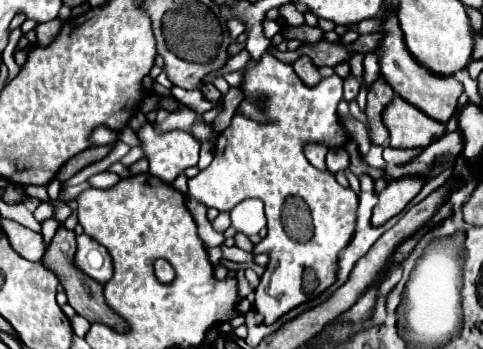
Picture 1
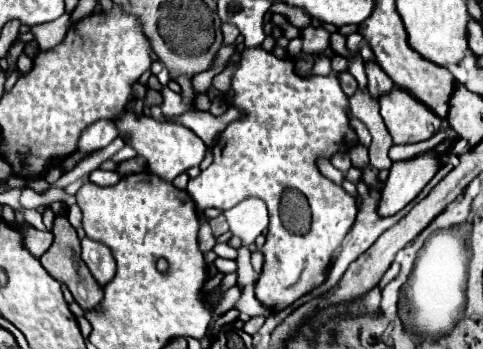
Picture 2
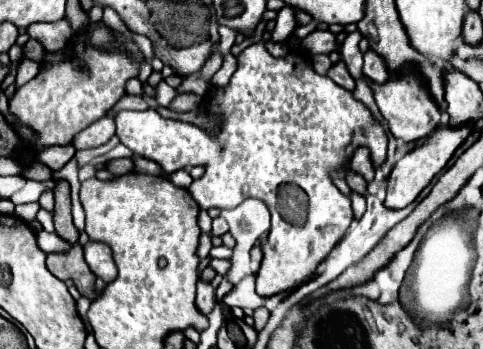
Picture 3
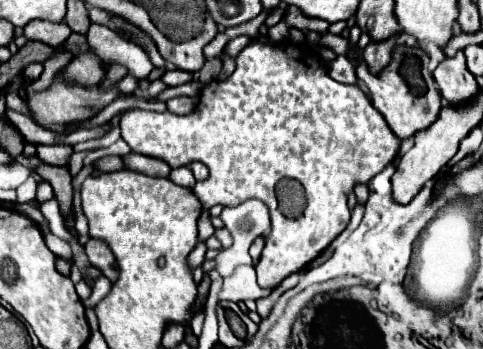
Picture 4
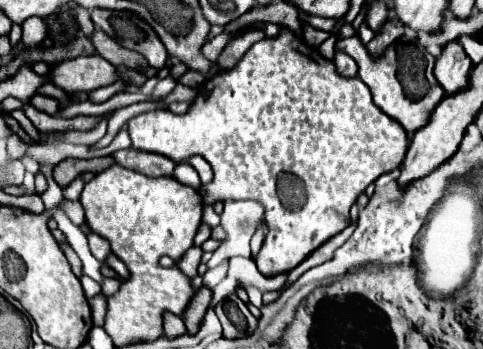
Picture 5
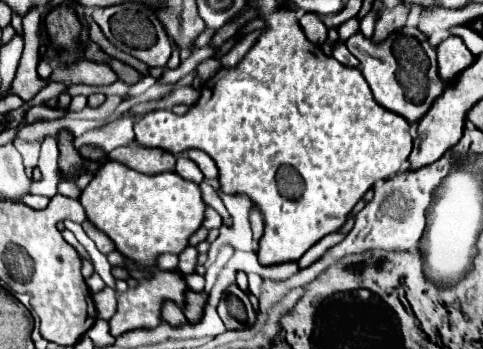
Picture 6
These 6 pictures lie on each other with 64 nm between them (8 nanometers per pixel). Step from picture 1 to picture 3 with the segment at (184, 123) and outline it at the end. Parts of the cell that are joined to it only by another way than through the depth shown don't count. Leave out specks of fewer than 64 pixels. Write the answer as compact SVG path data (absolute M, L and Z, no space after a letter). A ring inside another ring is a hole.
M160 82L156 88L156 102L164 108L170 108L170 102L176 98L176 90L172 90L166 82Z

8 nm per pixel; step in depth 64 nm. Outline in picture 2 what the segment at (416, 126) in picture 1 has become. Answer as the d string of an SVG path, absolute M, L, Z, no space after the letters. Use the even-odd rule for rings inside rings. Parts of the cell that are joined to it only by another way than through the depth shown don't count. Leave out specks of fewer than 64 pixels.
M394 88L380 100L380 114L394 144L422 142L442 128L442 120L434 112L428 112L424 104L418 104L400 88Z

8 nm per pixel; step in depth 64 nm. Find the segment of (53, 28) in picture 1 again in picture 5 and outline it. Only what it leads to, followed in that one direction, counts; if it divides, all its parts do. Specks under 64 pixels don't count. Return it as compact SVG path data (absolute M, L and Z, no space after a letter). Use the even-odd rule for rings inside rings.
M28 18L24 24L22 24L22 42L26 48L30 46L38 46L46 36L48 36L48 26L44 20L40 18Z

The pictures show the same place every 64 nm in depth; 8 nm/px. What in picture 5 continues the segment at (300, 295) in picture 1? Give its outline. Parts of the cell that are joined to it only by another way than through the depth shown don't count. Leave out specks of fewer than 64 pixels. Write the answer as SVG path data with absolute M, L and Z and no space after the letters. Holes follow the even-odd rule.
M282 26L278 38L264 38L260 42L254 44L254 52L246 52L240 62L232 68L232 70L226 70L226 72L218 72L214 78L206 80L200 90L198 90L198 96L194 98L190 110L188 110L188 158L190 156L202 156L214 170L214 178L212 182L208 184L202 184L200 186L200 196L204 200L204 204L214 204L214 202L226 202L226 200L258 200L260 204L264 204L266 208L266 224L268 224L268 236L264 240L264 246L262 250L258 252L256 256L256 266L260 270L262 276L270 278L270 276L278 276L278 274L284 274L292 268L296 268L304 258L308 258L318 246L322 246L326 240L330 240L332 236L336 236L338 232L342 232L348 224L350 224L350 206L356 202L358 194L366 190L368 184L372 184L378 176L386 174L386 172L392 172L396 170L404 156L406 156L406 148L408 148L408 134L404 132L404 128L396 128L396 122L392 118L388 118L384 112L376 110L374 108L374 102L372 102L372 94L368 92L368 86L360 80L360 78L354 78L354 80L344 80L342 76L336 76L336 70L334 70L334 64L330 60L325 59L318 50L313 50L307 44L304 44L300 38L296 38L288 28ZM280 174L294 174L298 176L304 186L306 186L306 204L292 212L288 208L282 206L280 198L278 198L278 192L276 192L276 178Z

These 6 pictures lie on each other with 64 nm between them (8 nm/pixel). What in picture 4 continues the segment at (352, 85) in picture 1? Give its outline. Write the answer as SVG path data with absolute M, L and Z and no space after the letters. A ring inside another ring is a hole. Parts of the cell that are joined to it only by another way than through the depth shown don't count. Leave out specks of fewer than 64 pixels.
M338 56L338 58L330 64L328 74L330 74L336 82L342 82L342 84L356 84L354 64L352 64L346 56Z

